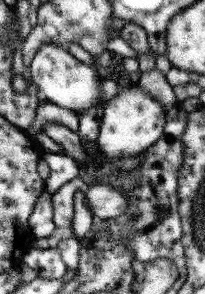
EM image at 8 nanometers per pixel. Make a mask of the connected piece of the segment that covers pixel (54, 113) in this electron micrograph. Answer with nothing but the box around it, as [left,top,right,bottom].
[27,96,79,136]

